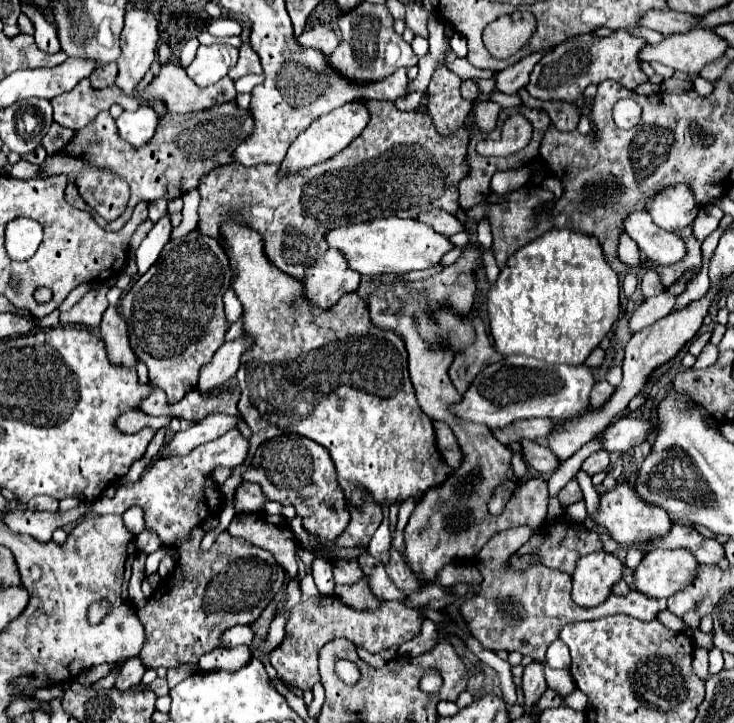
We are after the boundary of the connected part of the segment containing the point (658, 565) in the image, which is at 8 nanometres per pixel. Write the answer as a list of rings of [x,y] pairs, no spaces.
[[[650,550],[634,568],[634,590],[648,598],[670,598],[690,586],[696,566],[688,550]]]

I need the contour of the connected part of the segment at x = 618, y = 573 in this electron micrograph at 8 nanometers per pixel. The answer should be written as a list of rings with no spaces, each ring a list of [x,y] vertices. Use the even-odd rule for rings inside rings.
[[[594,552],[578,558],[574,574],[572,574],[572,600],[578,606],[598,606],[610,596],[610,588],[614,582],[622,578],[622,562],[614,554]]]

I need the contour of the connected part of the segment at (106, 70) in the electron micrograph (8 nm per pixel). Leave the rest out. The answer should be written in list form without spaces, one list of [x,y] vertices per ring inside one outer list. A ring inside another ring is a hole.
[[[110,62],[110,64],[106,64],[106,66],[98,66],[98,70],[96,70],[94,74],[90,74],[92,86],[94,86],[94,88],[112,86],[112,84],[116,82],[116,74],[118,74],[116,62]]]

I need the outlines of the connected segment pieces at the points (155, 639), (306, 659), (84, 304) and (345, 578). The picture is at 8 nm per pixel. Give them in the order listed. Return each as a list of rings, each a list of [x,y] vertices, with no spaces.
[[[194,528],[194,530],[190,532],[188,540],[184,540],[184,542],[177,547],[178,556],[180,556],[180,558],[178,558],[178,564],[176,564],[174,570],[160,582],[160,586],[154,590],[154,594],[152,594],[152,598],[146,602],[146,606],[142,606],[142,608],[138,610],[138,620],[142,622],[142,626],[144,626],[144,630],[146,630],[146,642],[144,642],[142,650],[140,650],[140,654],[138,654],[138,658],[142,658],[142,664],[144,664],[146,668],[154,668],[154,670],[156,670],[156,668],[160,668],[160,666],[164,666],[164,668],[178,668],[178,666],[182,666],[182,664],[198,664],[198,658],[200,658],[202,654],[208,654],[208,652],[220,648],[220,638],[222,638],[224,630],[228,630],[228,628],[232,628],[232,626],[236,626],[236,624],[254,624],[256,618],[260,616],[260,612],[268,606],[268,602],[270,602],[270,600],[278,594],[278,590],[282,588],[284,570],[274,562],[274,556],[272,556],[268,550],[262,550],[262,548],[258,548],[258,546],[246,542],[246,540],[240,540],[240,538],[230,536],[228,532],[222,532],[222,534],[216,538],[214,546],[212,546],[208,552],[202,552],[202,548],[200,548],[202,538],[204,538],[204,530],[202,530],[202,528]]]
[[[302,596],[302,602],[298,606],[290,608],[286,628],[284,628],[284,640],[278,648],[270,652],[270,664],[274,666],[278,678],[292,688],[300,690],[312,690],[312,686],[320,680],[318,674],[318,650],[334,640],[334,638],[346,638],[368,652],[382,652],[392,644],[404,644],[420,634],[422,630],[422,616],[418,610],[408,608],[400,602],[382,602],[374,612],[364,612],[346,606],[336,596],[320,596],[320,598],[308,598]]]
[[[100,286],[96,292],[86,292],[80,302],[76,302],[68,312],[60,314],[62,324],[84,324],[90,328],[100,326],[100,318],[108,308],[106,286]]]
[[[346,560],[335,561],[332,564],[332,572],[336,585],[356,584],[362,578],[362,570],[358,566],[358,560],[346,562]]]

